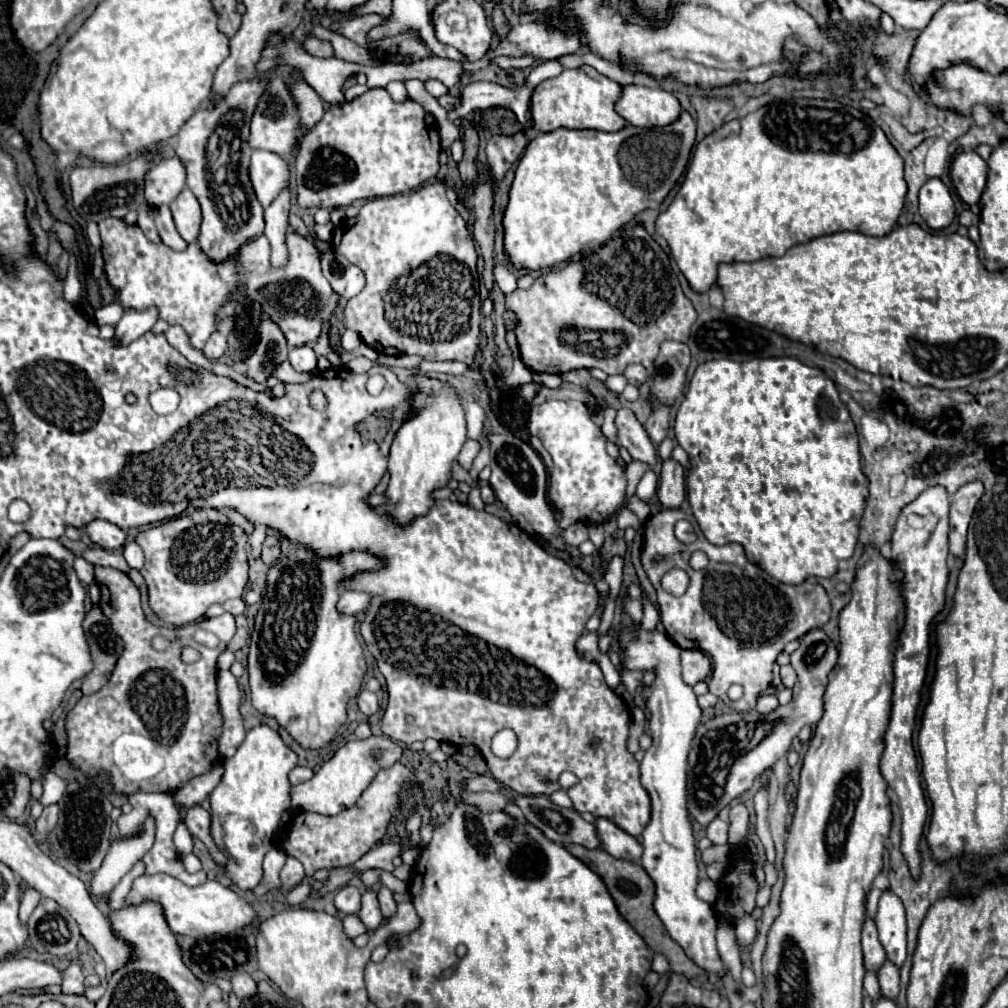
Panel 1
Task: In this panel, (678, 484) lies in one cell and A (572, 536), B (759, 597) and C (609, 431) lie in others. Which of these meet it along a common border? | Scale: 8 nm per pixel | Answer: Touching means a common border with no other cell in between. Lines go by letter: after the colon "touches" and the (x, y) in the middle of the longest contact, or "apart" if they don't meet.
A: apart
B: touches (670, 508)
C: apart

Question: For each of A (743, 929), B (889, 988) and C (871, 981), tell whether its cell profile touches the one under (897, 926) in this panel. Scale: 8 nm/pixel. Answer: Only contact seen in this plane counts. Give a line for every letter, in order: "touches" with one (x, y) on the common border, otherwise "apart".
A: apart
B: touches (892, 963)
C: apart

